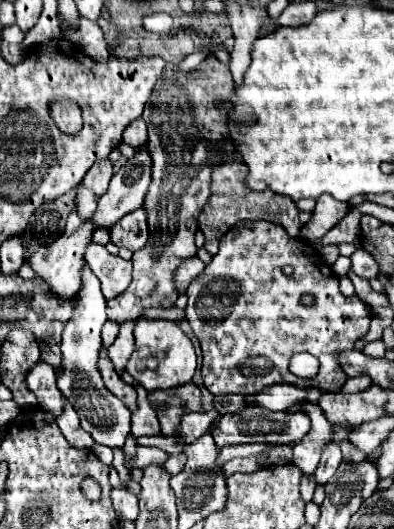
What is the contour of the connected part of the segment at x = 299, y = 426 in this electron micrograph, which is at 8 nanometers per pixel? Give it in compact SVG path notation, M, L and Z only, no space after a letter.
M246 407L238 413L226 413L220 419L216 419L214 429L214 441L218 447L224 445L244 445L244 443L298 443L302 441L310 431L310 417L304 411L268 411L258 407Z

